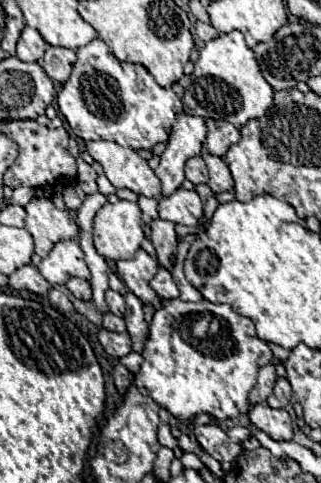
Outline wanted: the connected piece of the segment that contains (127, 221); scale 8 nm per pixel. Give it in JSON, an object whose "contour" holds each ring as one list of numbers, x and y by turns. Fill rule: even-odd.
{"contour":[[118,201,102,205,94,215,94,247,110,261,132,259,144,241,138,203]]}

